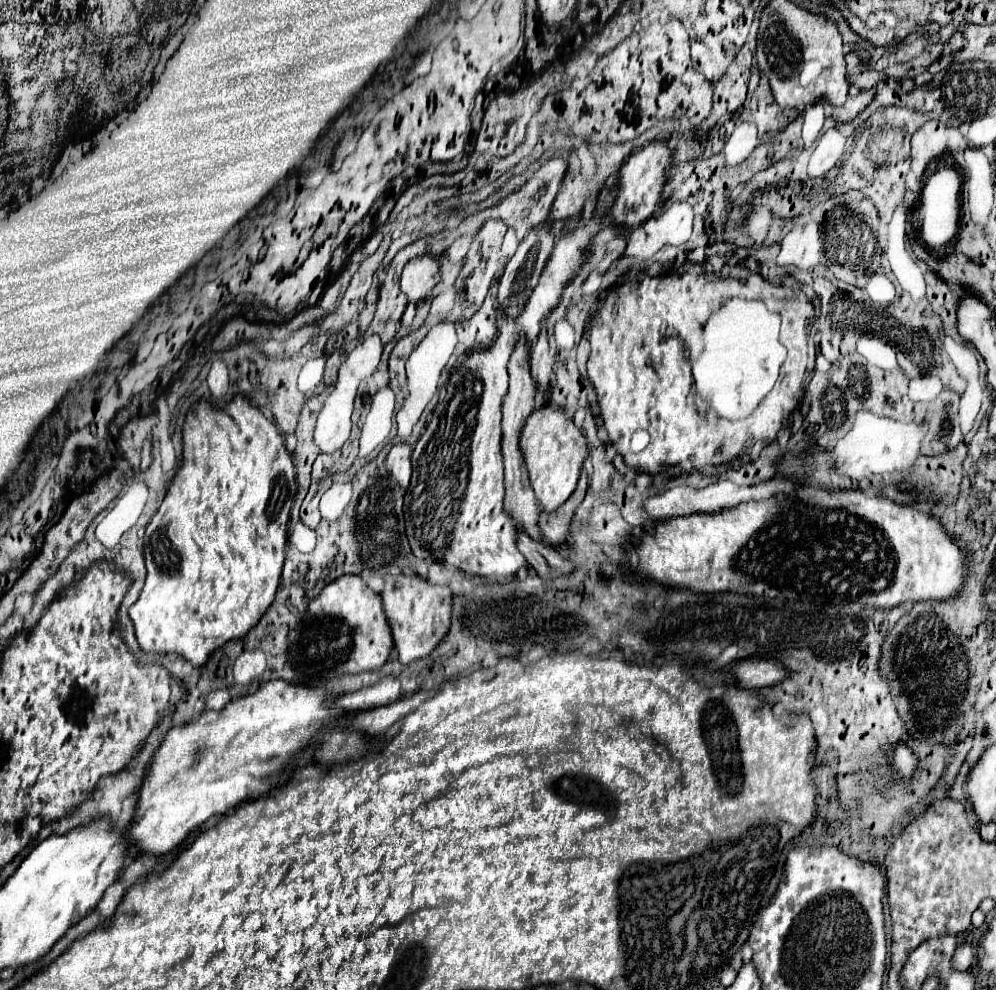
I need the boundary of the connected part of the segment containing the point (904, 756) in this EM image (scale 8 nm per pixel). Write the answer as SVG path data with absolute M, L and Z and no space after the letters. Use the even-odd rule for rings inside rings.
M898 745L896 755L898 755L898 769L900 769L906 777L912 775L912 771L916 769L916 759L914 759L912 751L910 751L906 745Z

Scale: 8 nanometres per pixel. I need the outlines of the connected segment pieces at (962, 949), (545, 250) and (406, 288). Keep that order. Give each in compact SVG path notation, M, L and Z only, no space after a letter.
M962 943L956 953L954 953L954 969L958 971L968 971L970 965L974 961L974 951L972 951L972 945L968 943Z
M542 225L536 227L516 249L516 253L512 255L510 263L506 265L504 275L498 281L498 311L504 317L518 317L518 313L522 313L522 305L526 305L526 297L530 297L532 289L538 285L538 279L542 275L542 269L546 267L546 261L550 257L550 249L554 247L554 237L552 237L552 227L550 225Z
M432 255L414 257L402 271L400 287L408 301L424 299L440 283L440 265Z

